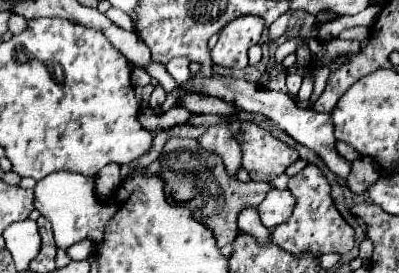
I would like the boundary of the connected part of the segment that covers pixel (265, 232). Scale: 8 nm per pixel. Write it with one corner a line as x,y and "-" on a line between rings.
245,207
239,217
237,217
237,223
239,223
239,229
245,231
245,233
251,233
253,237
257,237
261,243
265,243
269,239
269,229
263,227
261,219
259,219
259,213
257,213
257,207

